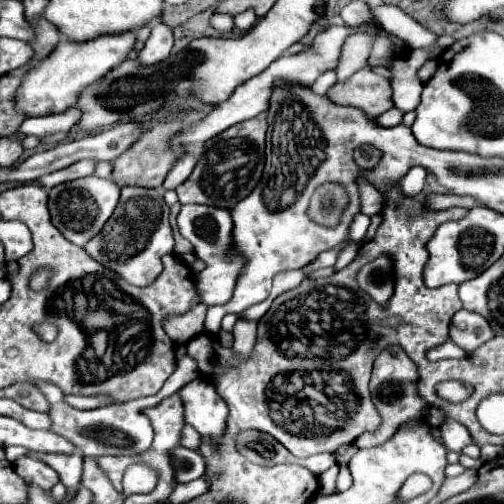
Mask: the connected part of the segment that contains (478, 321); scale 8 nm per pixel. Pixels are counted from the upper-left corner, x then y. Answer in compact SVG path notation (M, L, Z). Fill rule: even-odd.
M457 311L449 325L449 337L453 343L457 343L467 353L481 347L485 341L489 341L495 333L491 331L487 319L481 315L475 315L471 311Z

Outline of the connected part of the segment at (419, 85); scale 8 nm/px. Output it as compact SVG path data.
M413 49L405 59L399 57L395 61L395 65L389 67L389 70L384 67L372 68L373 72L389 80L392 79L391 73L393 73L391 87L393 87L393 103L395 103L397 109L415 111L415 107L419 105L421 91L423 91L423 81L419 79L417 71L421 69L421 65L425 65L427 59L429 59L427 49Z

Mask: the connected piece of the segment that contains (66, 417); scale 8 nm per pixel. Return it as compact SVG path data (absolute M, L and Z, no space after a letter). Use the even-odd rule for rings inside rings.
M185 355L183 359L177 361L175 373L169 377L169 381L163 385L163 389L157 395L135 399L135 401L121 403L121 405L105 405L105 407L97 407L97 409L91 409L91 411L77 411L73 407L69 407L63 401L61 389L57 385L49 383L49 391L45 393L45 397L51 403L49 415L51 415L53 423L55 423L55 427L51 427L51 431L57 431L57 435L69 439L87 457L141 455L141 453L145 453L151 447L151 441L153 441L153 427L151 427L149 417L143 411L149 409L149 407L159 405L165 397L177 393L179 387L183 387L183 383L189 383L195 377L199 377L195 361L191 361L191 357Z

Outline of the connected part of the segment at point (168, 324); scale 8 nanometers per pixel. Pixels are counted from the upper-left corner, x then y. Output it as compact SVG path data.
M199 303L183 315L173 315L165 319L165 331L175 343L187 343L198 336L204 329L204 321L209 305Z

